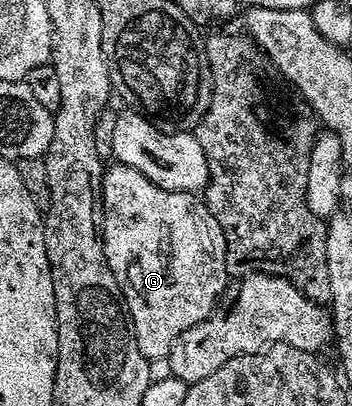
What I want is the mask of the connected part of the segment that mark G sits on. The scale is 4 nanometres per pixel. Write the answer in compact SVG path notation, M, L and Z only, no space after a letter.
M113 163L101 175L99 232L105 258L121 288L139 351L150 359L168 358L175 339L179 339L187 327L195 327L195 323L211 316L226 296L225 284L231 270L225 261L223 227L219 227L215 215L211 215L197 193L164 189L151 183L147 175L135 171L135 167Z

